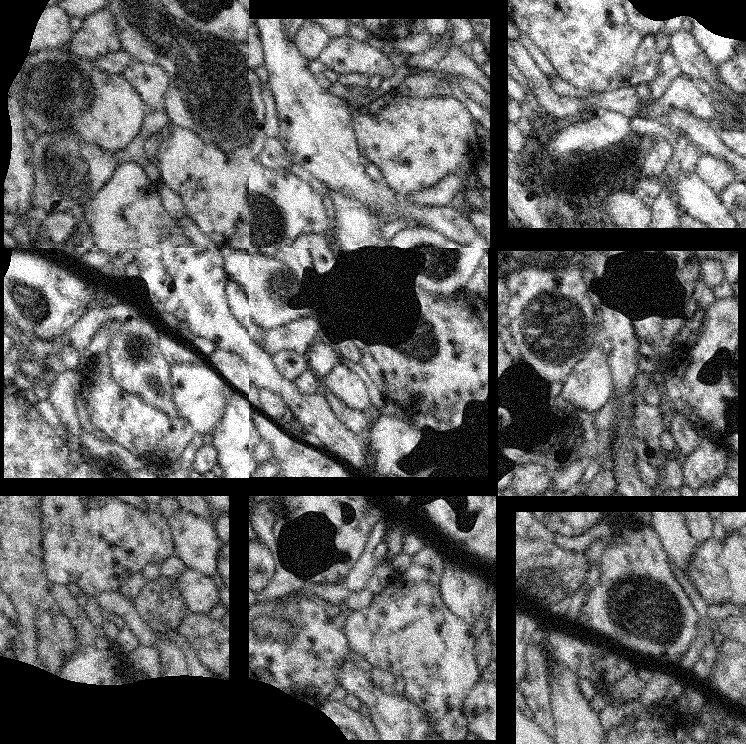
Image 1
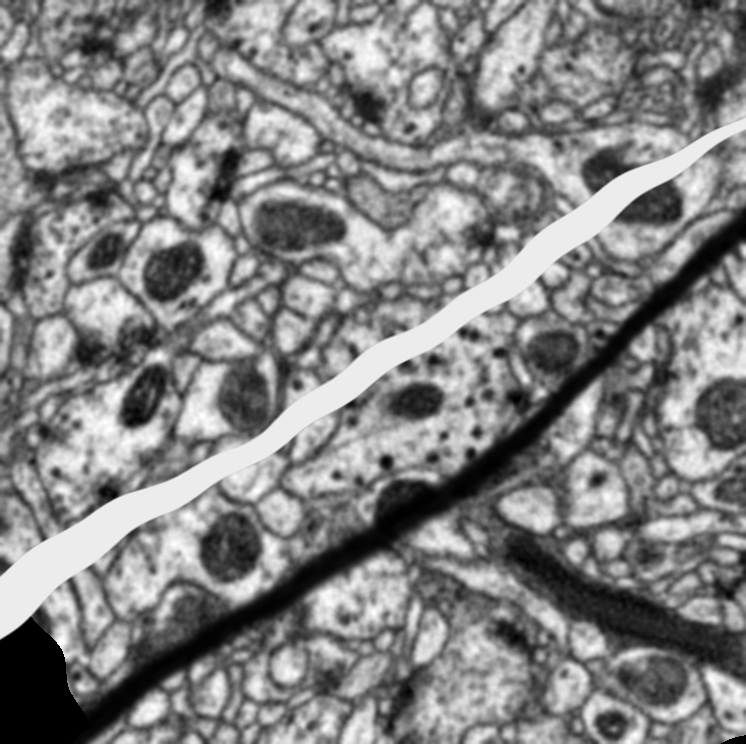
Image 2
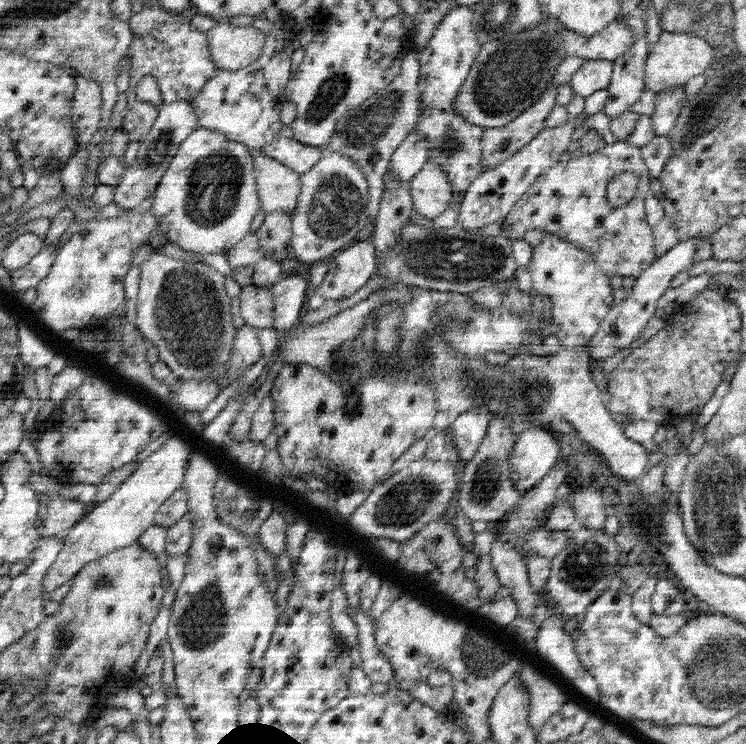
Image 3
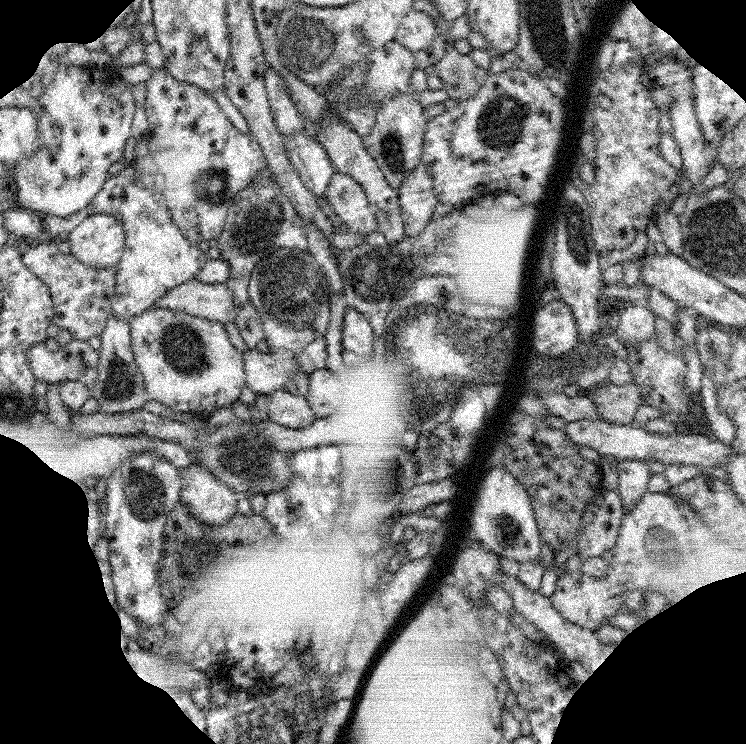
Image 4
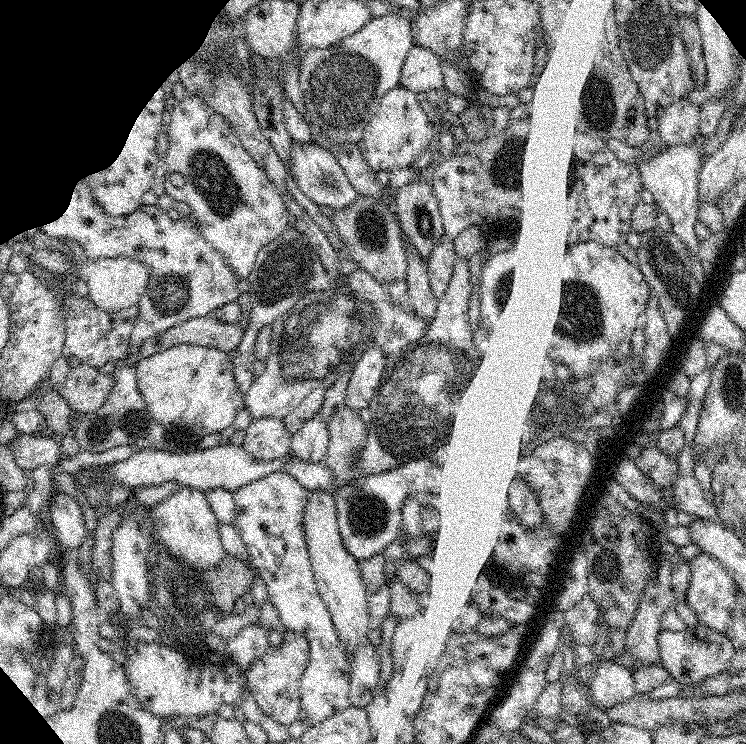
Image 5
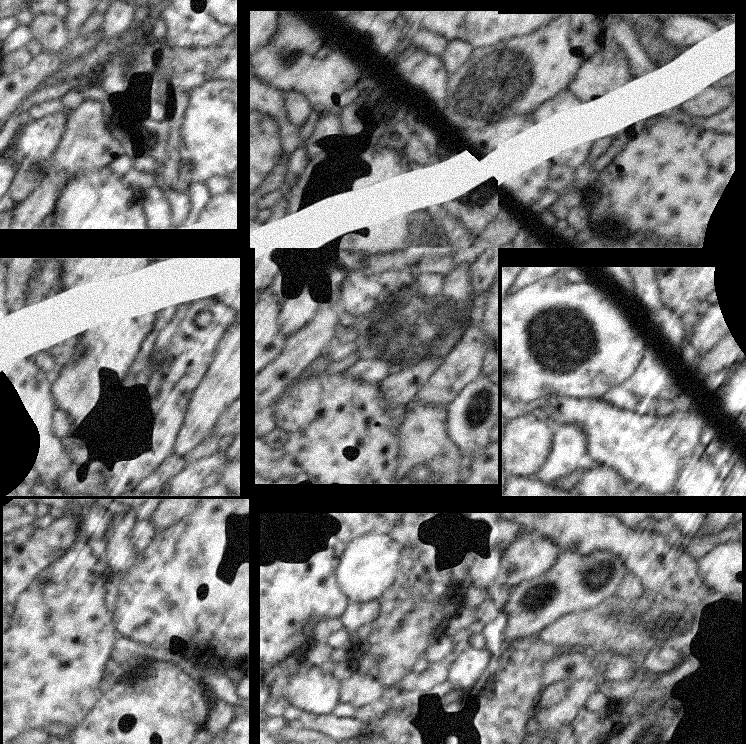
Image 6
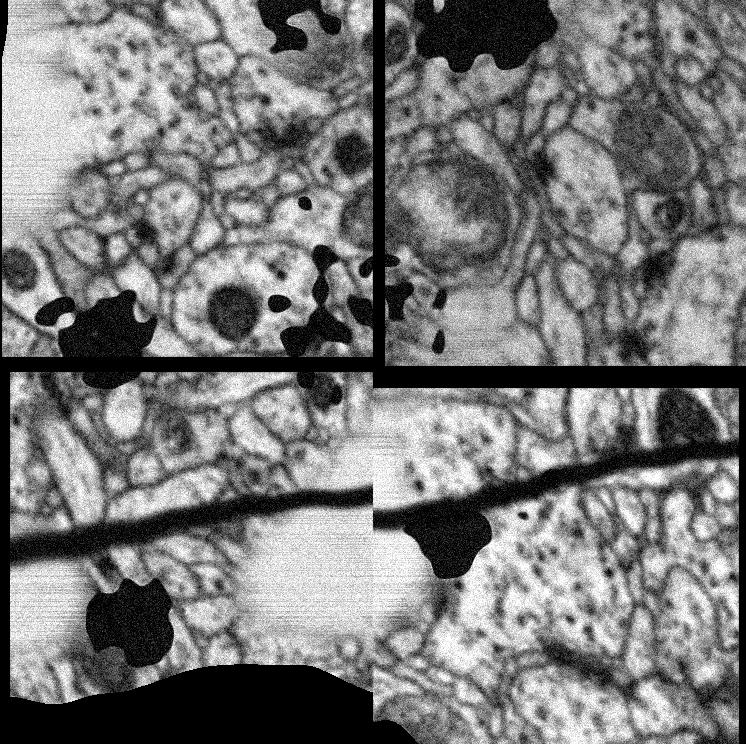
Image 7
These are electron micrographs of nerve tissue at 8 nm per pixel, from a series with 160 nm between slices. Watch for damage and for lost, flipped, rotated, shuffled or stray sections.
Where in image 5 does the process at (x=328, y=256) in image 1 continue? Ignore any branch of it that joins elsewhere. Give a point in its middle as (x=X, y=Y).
(x=369, y=366)

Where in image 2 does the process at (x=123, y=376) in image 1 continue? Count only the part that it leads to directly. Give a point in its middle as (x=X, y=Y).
(x=102, y=255)

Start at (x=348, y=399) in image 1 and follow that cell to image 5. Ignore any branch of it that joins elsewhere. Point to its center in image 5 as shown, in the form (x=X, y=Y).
(x=265, y=439)

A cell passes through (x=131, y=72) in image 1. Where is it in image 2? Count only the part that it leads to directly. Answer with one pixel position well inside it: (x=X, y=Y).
(x=110, y=651)

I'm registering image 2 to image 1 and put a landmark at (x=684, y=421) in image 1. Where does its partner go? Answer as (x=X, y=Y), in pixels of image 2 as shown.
(x=656, y=357)

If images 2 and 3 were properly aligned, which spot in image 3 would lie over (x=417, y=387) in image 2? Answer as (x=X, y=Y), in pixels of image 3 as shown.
(x=347, y=379)

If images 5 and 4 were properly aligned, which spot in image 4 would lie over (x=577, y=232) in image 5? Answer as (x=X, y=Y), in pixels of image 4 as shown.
(x=525, y=179)

